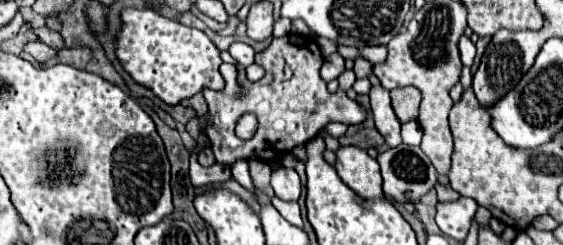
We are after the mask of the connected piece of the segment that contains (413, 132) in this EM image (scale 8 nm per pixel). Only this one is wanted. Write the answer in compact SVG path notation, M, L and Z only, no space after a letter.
M407 122L401 128L401 136L405 144L419 144L421 142L421 128L417 122Z

